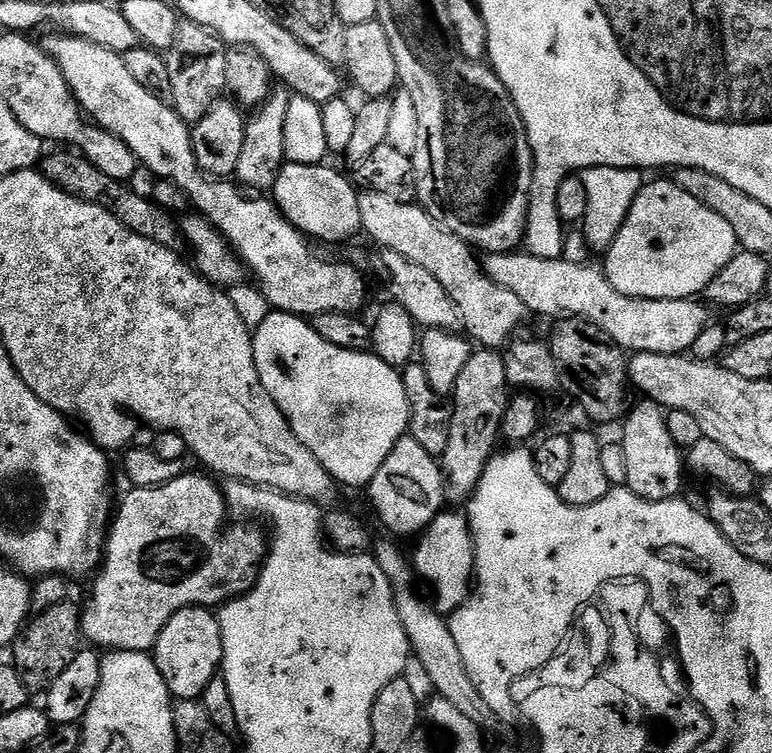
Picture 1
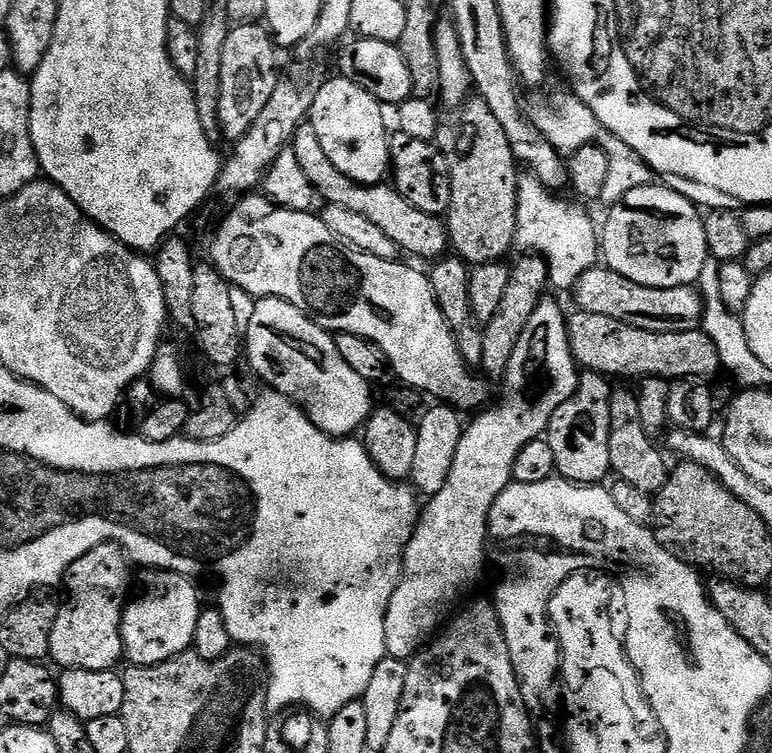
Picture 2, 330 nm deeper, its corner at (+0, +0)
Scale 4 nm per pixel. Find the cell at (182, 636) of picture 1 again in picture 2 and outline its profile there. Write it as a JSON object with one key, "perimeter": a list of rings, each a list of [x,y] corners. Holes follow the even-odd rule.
{"perimeter":[[[159,570],[149,571],[146,575],[144,584],[148,591],[140,600],[131,601],[125,607],[121,632],[125,657],[132,659],[133,665],[153,668],[193,647],[200,612],[197,611],[198,596],[188,588],[192,584],[189,577]]]}

